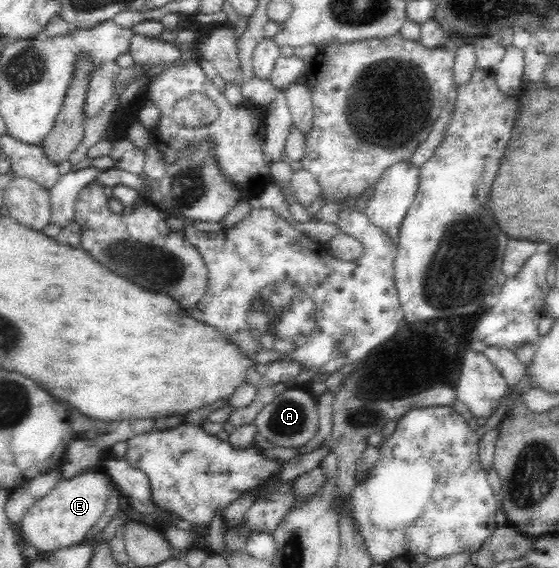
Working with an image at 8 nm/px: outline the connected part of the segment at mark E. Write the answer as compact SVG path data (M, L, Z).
M86 472L74 478L62 479L41 500L28 508L20 522L23 536L40 552L52 552L58 548L80 543L84 535L104 514L107 495L114 486L104 472Z

